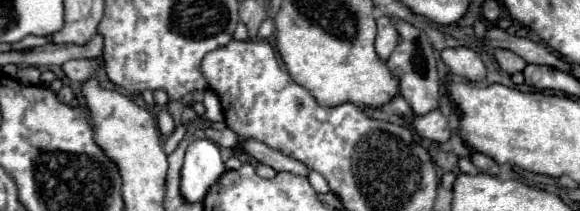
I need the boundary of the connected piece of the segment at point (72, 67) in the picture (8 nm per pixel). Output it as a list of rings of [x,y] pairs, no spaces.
[[[74,59],[74,61],[66,61],[62,65],[62,69],[70,77],[70,81],[84,81],[84,79],[88,79],[98,69],[98,61]]]

